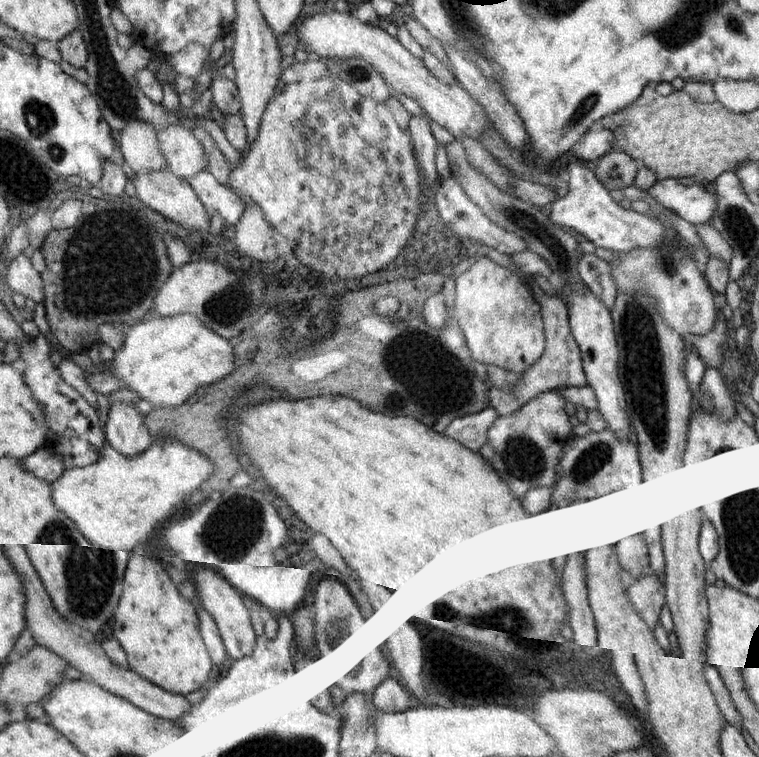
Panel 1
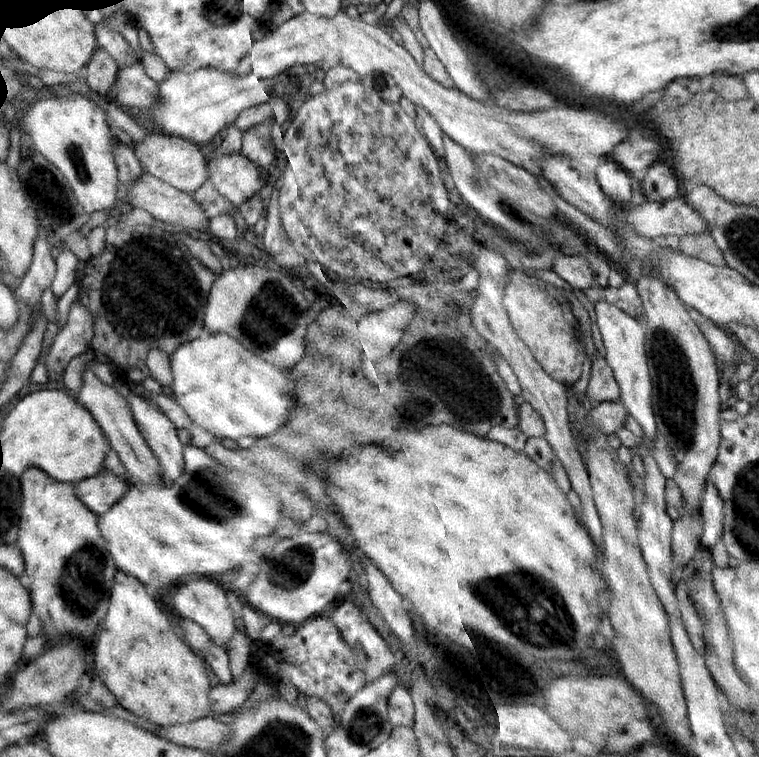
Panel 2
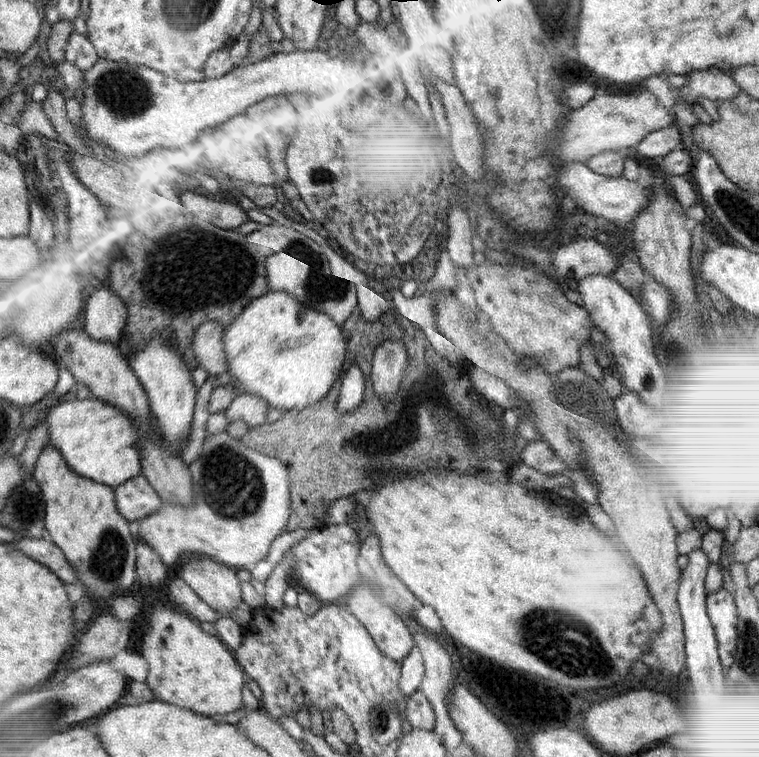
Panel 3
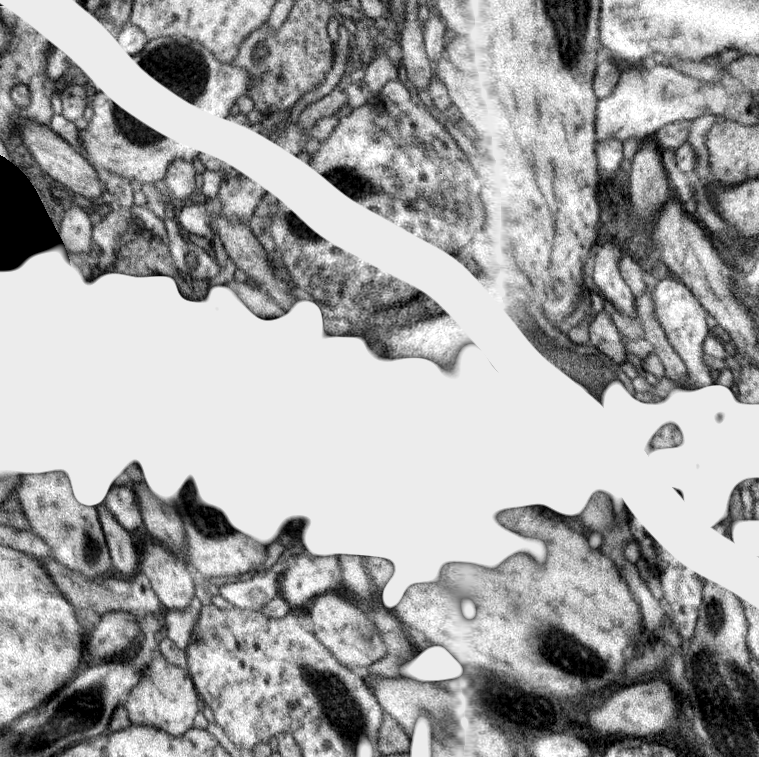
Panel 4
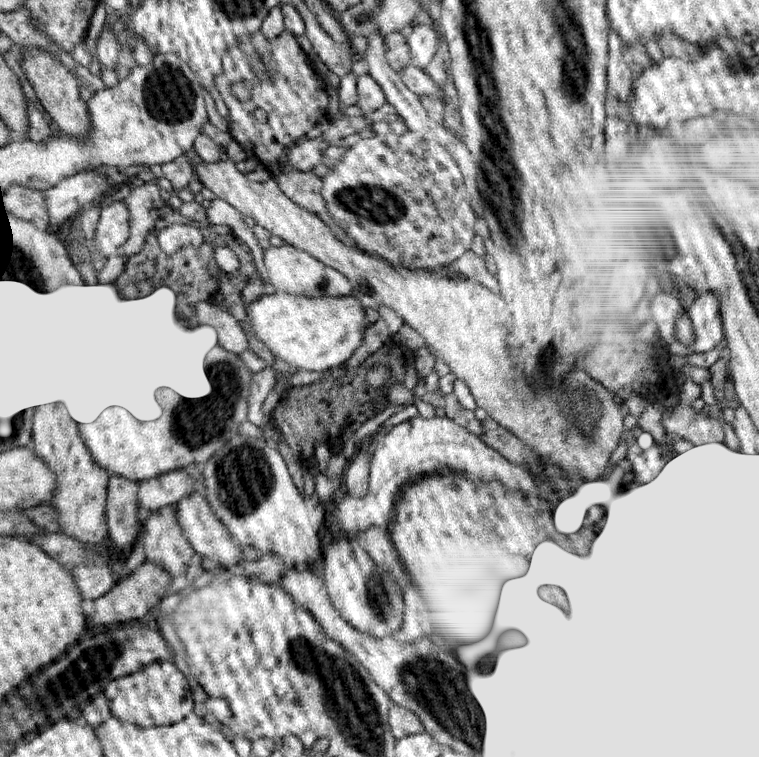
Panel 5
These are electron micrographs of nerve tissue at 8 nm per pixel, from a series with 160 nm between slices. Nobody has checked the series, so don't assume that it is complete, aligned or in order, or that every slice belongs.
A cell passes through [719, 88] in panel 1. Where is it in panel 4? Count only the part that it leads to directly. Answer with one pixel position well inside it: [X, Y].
[753, 72]

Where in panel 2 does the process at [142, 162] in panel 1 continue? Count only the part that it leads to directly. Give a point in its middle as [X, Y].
[173, 159]

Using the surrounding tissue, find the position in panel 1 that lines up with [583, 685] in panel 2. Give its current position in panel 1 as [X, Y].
[604, 707]

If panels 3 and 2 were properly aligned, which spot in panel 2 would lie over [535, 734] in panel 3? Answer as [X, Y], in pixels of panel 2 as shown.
[527, 720]

